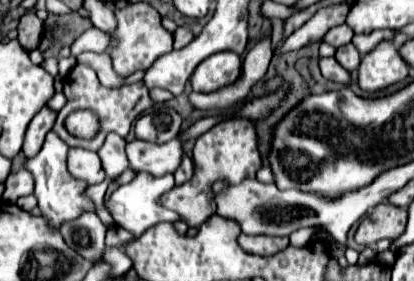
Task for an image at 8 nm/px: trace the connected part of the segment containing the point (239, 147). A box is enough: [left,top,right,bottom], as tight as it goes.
[161,118,263,228]

